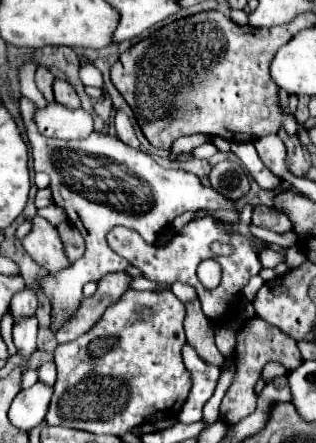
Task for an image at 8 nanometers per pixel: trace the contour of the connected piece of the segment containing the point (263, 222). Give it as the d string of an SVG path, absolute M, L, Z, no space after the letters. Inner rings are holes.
M257 205L251 225L255 227L263 227L263 229L271 229L275 233L287 233L291 231L291 221L285 213L277 211L275 207L265 207L265 205Z

